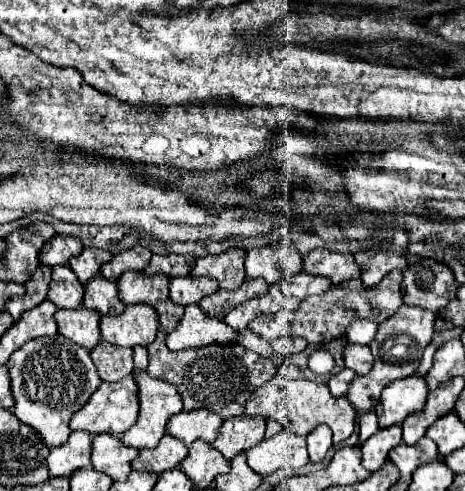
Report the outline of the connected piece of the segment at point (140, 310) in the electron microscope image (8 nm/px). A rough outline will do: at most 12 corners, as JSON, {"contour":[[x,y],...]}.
{"contour":[[147,304],[101,316],[101,338],[127,348],[149,346],[159,330]]}

